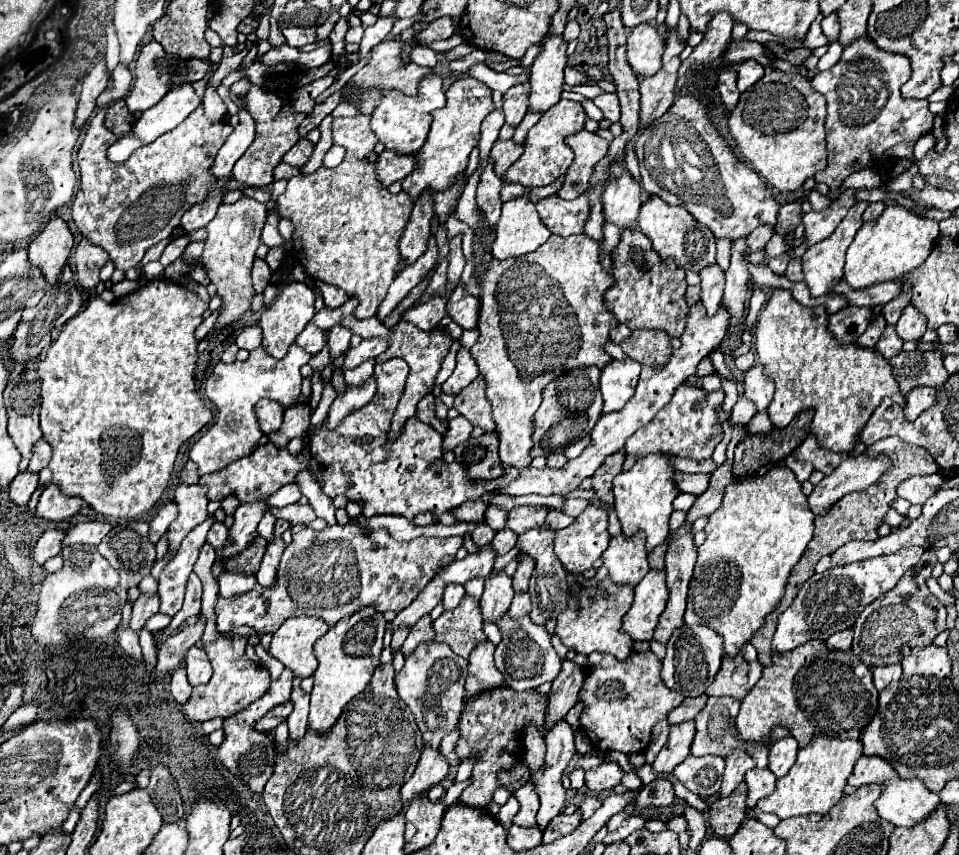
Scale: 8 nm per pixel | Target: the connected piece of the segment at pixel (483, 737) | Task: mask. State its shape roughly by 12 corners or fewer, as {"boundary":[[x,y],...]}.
{"boundary":[[505,685],[475,695],[455,753],[481,753],[459,801],[487,807],[497,773],[521,761],[543,731],[547,695]]}

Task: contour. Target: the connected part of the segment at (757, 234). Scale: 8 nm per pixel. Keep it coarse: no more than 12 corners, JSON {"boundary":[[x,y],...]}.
{"boundary":[[761,225],[747,237],[751,251],[761,251],[775,228]]}

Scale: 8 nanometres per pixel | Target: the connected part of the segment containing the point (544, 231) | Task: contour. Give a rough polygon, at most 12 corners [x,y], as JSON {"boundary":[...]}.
{"boundary":[[527,197],[503,203],[491,253],[539,249],[551,232]]}

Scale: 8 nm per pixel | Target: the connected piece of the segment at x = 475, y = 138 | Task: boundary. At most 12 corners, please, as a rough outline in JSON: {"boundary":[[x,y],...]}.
{"boundary":[[447,89],[403,191],[445,191],[479,143],[491,89]]}

